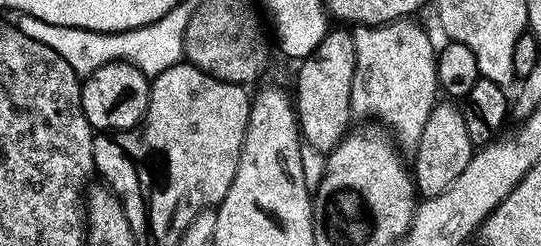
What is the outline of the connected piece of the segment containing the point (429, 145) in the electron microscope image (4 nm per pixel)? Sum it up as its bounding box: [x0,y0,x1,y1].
[410,102,474,198]

